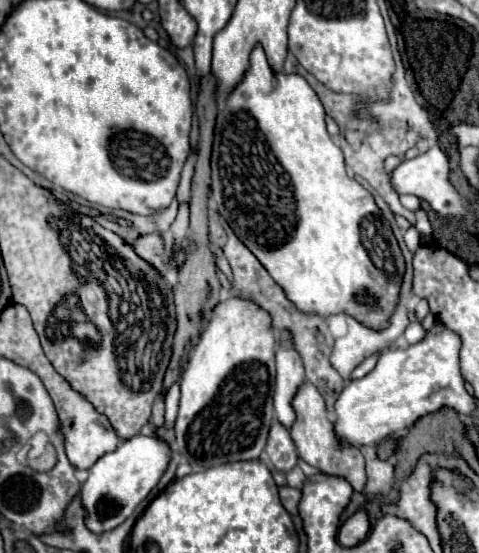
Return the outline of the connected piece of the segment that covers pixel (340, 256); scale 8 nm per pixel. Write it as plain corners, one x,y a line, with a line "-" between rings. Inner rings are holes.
256,45
242,81
222,101
212,145
212,197
220,215
300,311
318,315
348,313
368,327
382,329
398,301
400,283
372,263
360,239
360,221
366,215
380,215
380,209
372,195
348,177
342,151
326,131
326,111
308,81
296,73
276,73
268,65
262,45
-
364,289
378,297
378,309
352,301
352,295

